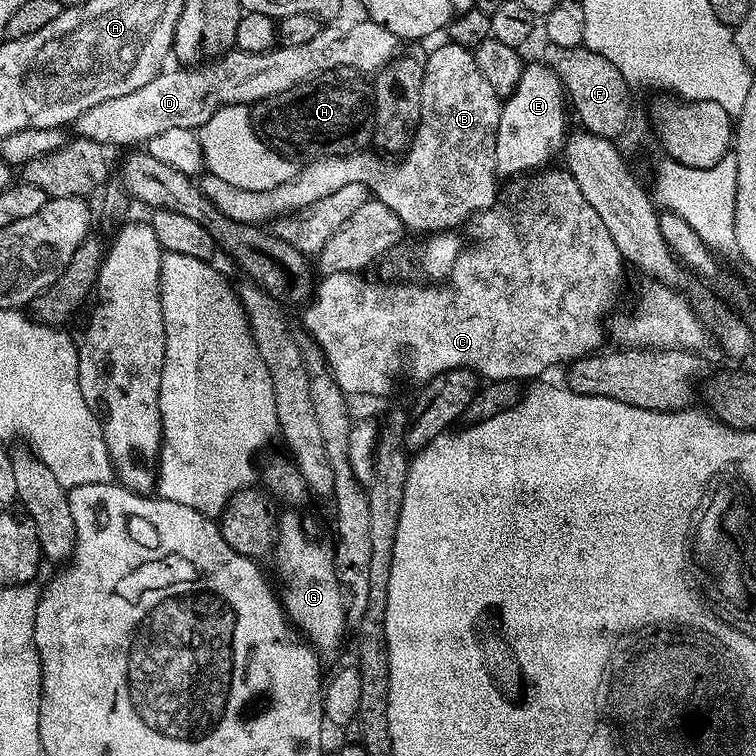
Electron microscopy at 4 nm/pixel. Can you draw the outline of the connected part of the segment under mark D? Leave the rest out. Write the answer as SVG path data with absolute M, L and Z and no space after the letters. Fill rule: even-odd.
M361 18L357 24L344 28L339 32L336 28L321 27L314 35L301 39L298 46L273 46L267 52L242 52L233 50L225 52L217 60L209 60L207 64L195 66L176 66L173 72L162 70L146 86L138 86L134 94L122 94L122 98L106 98L106 102L98 102L98 106L90 106L74 121L77 137L93 140L101 146L108 144L132 144L128 146L144 146L154 134L162 134L162 130L190 128L198 130L220 108L231 104L251 106L260 100L270 98L274 94L282 94L294 86L304 84L308 80L317 79L320 72L335 73L338 66L354 66L359 74L375 74L396 59L401 51L402 42L390 30L378 26L367 18Z

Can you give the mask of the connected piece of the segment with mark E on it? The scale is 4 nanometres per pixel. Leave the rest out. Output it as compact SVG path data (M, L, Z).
M543 62L525 63L522 78L518 78L519 92L512 97L501 120L499 163L504 178L515 178L529 172L547 169L552 160L561 155L564 141L570 135L570 104L558 74Z

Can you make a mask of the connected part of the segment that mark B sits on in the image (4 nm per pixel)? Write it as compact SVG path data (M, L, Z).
M448 44L428 53L426 74L422 78L422 114L418 122L418 130L412 139L408 151L399 157L397 164L383 164L375 151L365 150L351 152L349 156L322 156L307 161L304 169L297 171L291 180L271 188L268 192L258 192L247 188L235 188L228 182L222 182L217 176L204 174L199 177L198 185L214 206L226 214L226 218L234 218L234 222L267 225L277 218L308 208L318 198L326 198L326 194L334 194L334 190L342 190L342 186L365 184L369 193L380 203L390 206L394 214L404 224L405 229L423 234L435 234L456 230L484 209L488 209L498 195L498 180L492 174L492 158L494 158L494 130L496 130L496 100L492 90L478 69L473 49L463 48L457 44Z

